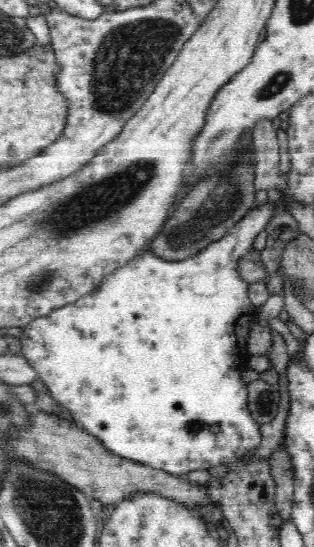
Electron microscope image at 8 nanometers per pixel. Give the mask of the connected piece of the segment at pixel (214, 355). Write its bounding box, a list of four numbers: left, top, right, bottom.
[16,202,275,482]

